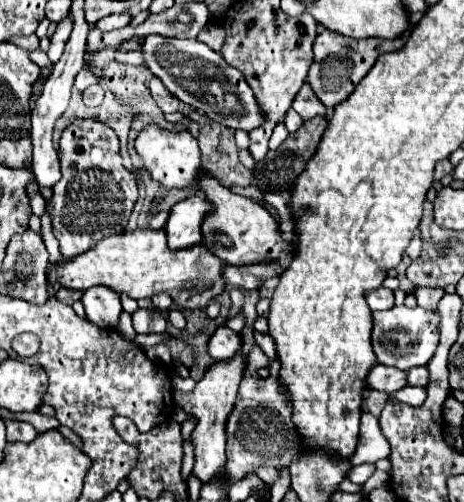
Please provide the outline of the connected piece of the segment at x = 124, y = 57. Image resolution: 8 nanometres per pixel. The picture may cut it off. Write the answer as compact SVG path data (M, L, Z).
M141 47L137 49L138 51L128 51L128 52L115 52L115 59L118 62L130 64L134 66L141 65L143 63L143 57L141 52Z

